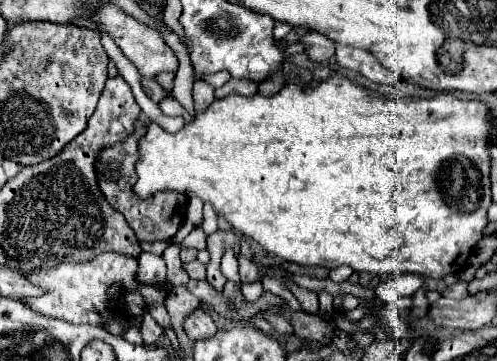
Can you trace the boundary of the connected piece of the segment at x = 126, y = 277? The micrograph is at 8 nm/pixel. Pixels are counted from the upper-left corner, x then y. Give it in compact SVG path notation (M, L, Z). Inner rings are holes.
M105 253L99 255L93 261L87 263L67 263L61 265L53 271L41 271L41 273L25 273L21 271L33 285L39 285L45 289L45 295L37 299L27 299L29 307L41 315L55 317L55 319L65 319L71 323L91 323L91 325L105 325L113 315L107 315L107 287L115 281L123 283L123 289L139 289L141 295L145 297L145 303L165 303L167 293L159 287L149 287L149 285L139 285L135 281L135 269L137 269L137 259L135 257L125 257L117 253Z

